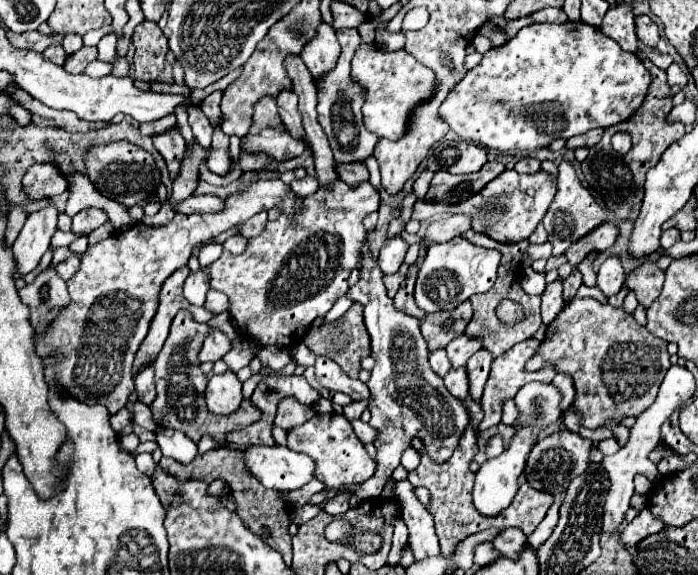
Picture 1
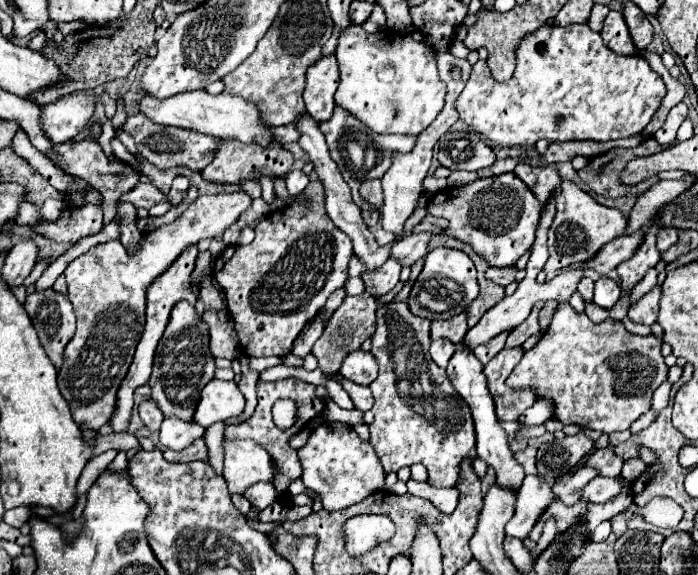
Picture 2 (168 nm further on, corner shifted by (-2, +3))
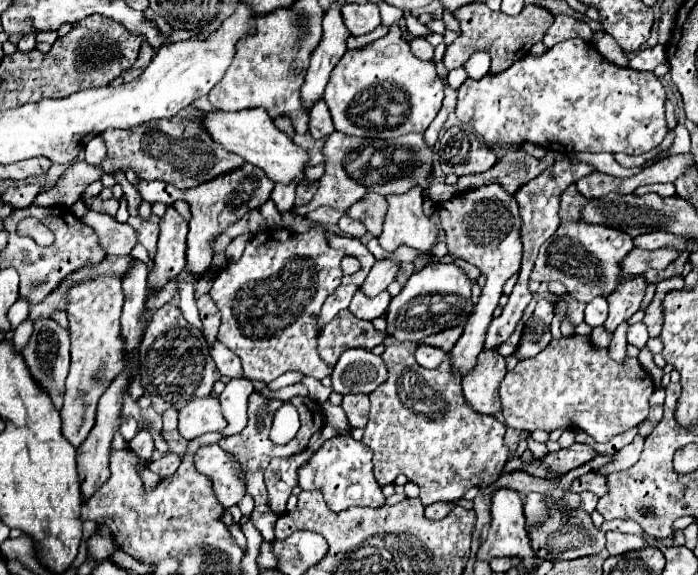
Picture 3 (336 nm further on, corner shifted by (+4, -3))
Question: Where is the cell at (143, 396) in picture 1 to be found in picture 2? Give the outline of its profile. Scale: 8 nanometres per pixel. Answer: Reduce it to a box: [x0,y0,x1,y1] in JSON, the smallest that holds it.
[138,398,164,432]

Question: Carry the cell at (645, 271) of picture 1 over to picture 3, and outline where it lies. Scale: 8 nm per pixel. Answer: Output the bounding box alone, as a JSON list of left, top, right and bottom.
[628,322,648,348]

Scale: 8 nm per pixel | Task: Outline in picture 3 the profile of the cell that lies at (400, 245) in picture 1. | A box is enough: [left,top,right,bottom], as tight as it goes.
[348,290,392,322]

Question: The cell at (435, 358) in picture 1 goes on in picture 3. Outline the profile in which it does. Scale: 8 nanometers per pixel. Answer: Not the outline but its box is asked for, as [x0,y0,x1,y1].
[414,344,444,368]

